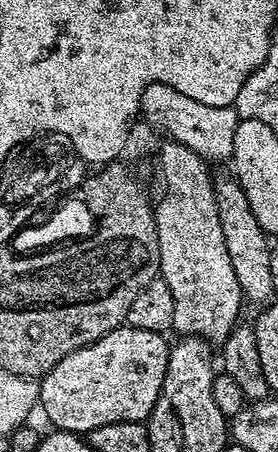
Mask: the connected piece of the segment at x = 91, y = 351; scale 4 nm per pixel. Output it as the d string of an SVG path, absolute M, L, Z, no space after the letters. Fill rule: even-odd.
M120 327L109 331L91 345L65 355L65 359L61 359L61 363L57 363L57 367L53 367L53 371L46 373L38 382L38 404L41 411L43 409L44 415L55 424L52 426L56 430L80 435L89 434L97 427L105 427L105 423L146 422L165 383L165 367L169 352L169 341L165 338L167 337L163 333Z

